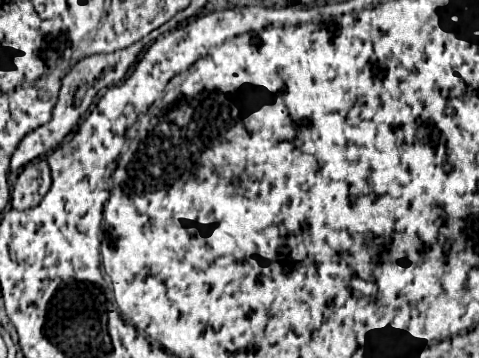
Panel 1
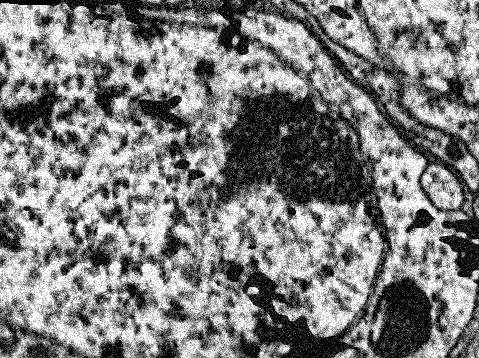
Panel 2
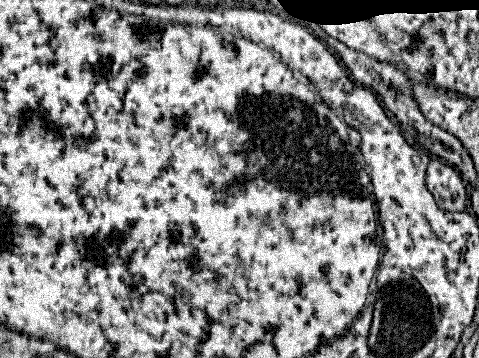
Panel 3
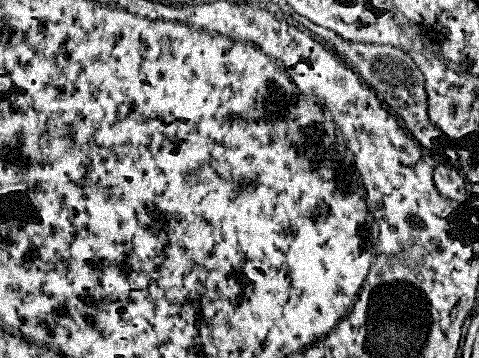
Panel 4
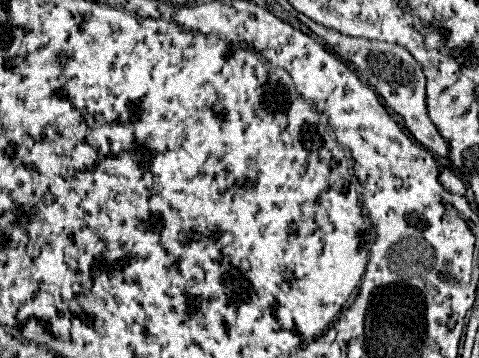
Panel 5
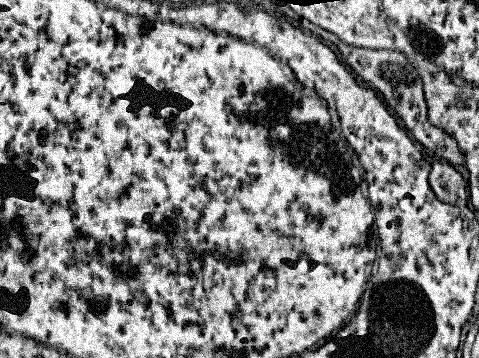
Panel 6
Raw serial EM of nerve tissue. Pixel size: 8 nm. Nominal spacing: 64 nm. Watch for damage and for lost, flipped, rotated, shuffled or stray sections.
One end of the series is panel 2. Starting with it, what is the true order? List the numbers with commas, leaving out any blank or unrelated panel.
2, 3, 1, 6, 4, 5

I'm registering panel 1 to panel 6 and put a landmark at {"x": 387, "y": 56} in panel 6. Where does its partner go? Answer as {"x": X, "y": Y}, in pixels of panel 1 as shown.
{"x": 91, "y": 56}

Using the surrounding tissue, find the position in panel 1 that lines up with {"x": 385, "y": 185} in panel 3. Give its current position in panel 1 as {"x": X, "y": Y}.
{"x": 93, "y": 185}

